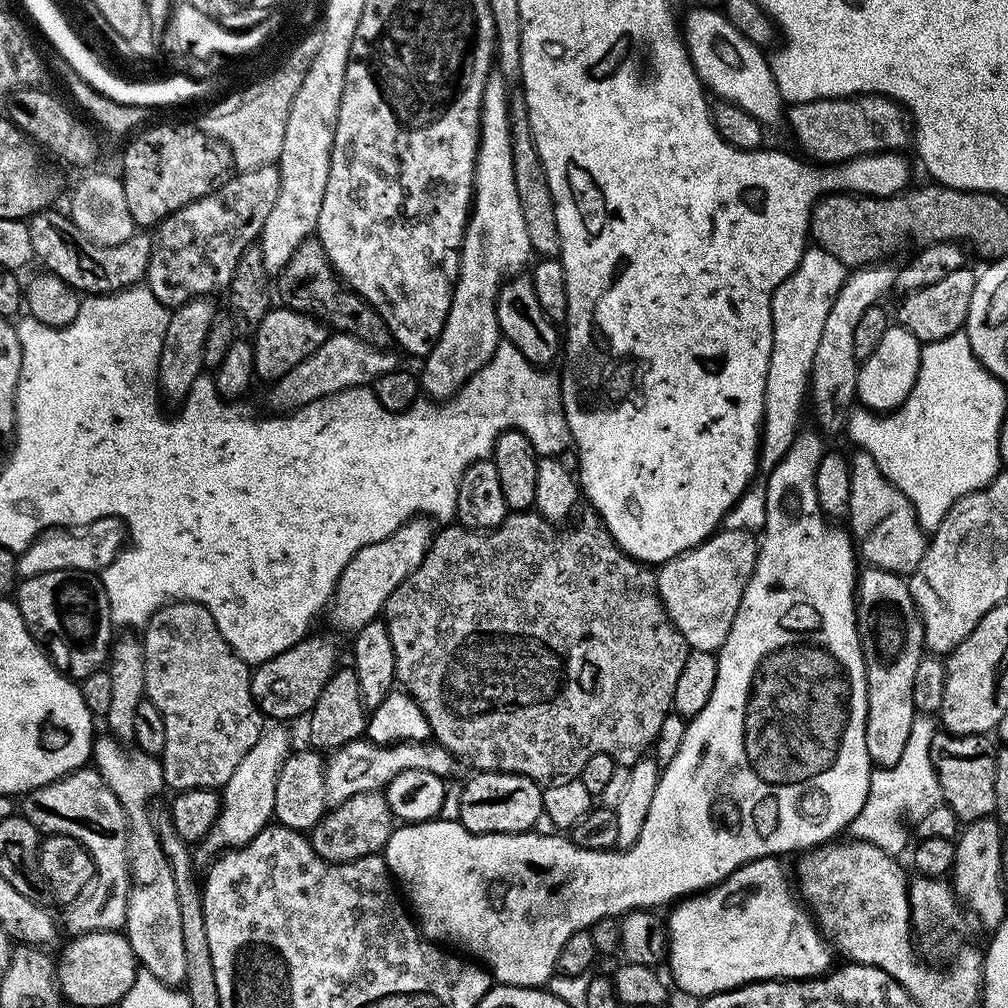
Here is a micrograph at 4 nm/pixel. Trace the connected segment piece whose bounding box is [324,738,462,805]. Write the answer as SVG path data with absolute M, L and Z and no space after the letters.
M367 738L350 742L337 748L327 757L324 765L326 774L326 794L333 805L346 802L346 798L354 798L354 794L378 792L387 788L389 782L402 770L426 770L430 774L438 774L451 778L459 768L461 761L435 742L409 742L406 744L373 744Z

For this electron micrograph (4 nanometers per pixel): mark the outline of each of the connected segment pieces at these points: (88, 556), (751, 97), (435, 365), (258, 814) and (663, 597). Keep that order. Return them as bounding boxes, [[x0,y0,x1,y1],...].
[[16,516,126,577],[682,6,786,126],[418,70,534,402],[198,727,290,858],[656,526,758,653]]

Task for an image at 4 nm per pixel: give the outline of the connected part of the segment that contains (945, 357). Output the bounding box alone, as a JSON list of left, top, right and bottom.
[846,330,1006,530]

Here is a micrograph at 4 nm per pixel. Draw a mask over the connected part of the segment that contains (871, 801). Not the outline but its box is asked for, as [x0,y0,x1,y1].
[850,715,942,857]

